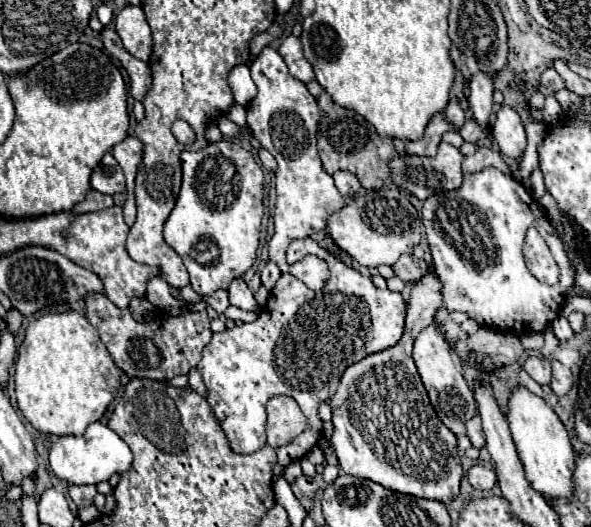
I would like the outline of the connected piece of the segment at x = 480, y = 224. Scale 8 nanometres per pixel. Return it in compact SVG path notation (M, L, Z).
M487 167L477 173L465 173L463 185L457 191L443 191L441 195L433 195L423 203L423 225L427 231L427 241L433 255L433 267L437 277L441 279L443 303L449 311L469 313L481 327L503 329L513 335L537 333L545 331L549 323L559 317L559 311L565 301L567 287L565 285L541 285L527 269L523 259L523 243L529 227L535 227L539 235L549 245L559 269L559 281L569 281L569 287L575 281L575 267L569 259L569 249L545 213L539 209L539 203L527 193L527 189L513 177L497 171L495 167Z

